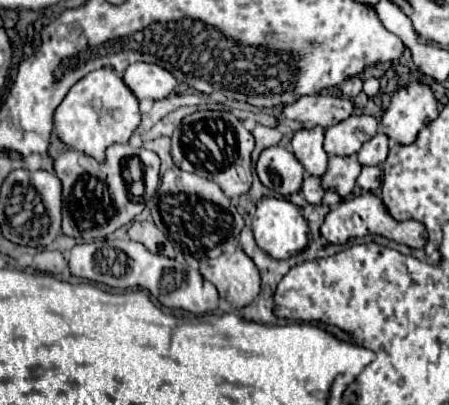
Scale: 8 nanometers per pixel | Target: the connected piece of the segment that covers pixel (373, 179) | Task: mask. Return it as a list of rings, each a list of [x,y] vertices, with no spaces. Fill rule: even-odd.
[[[363,166],[357,178],[357,186],[363,192],[377,192],[381,186],[381,170],[377,166]]]

